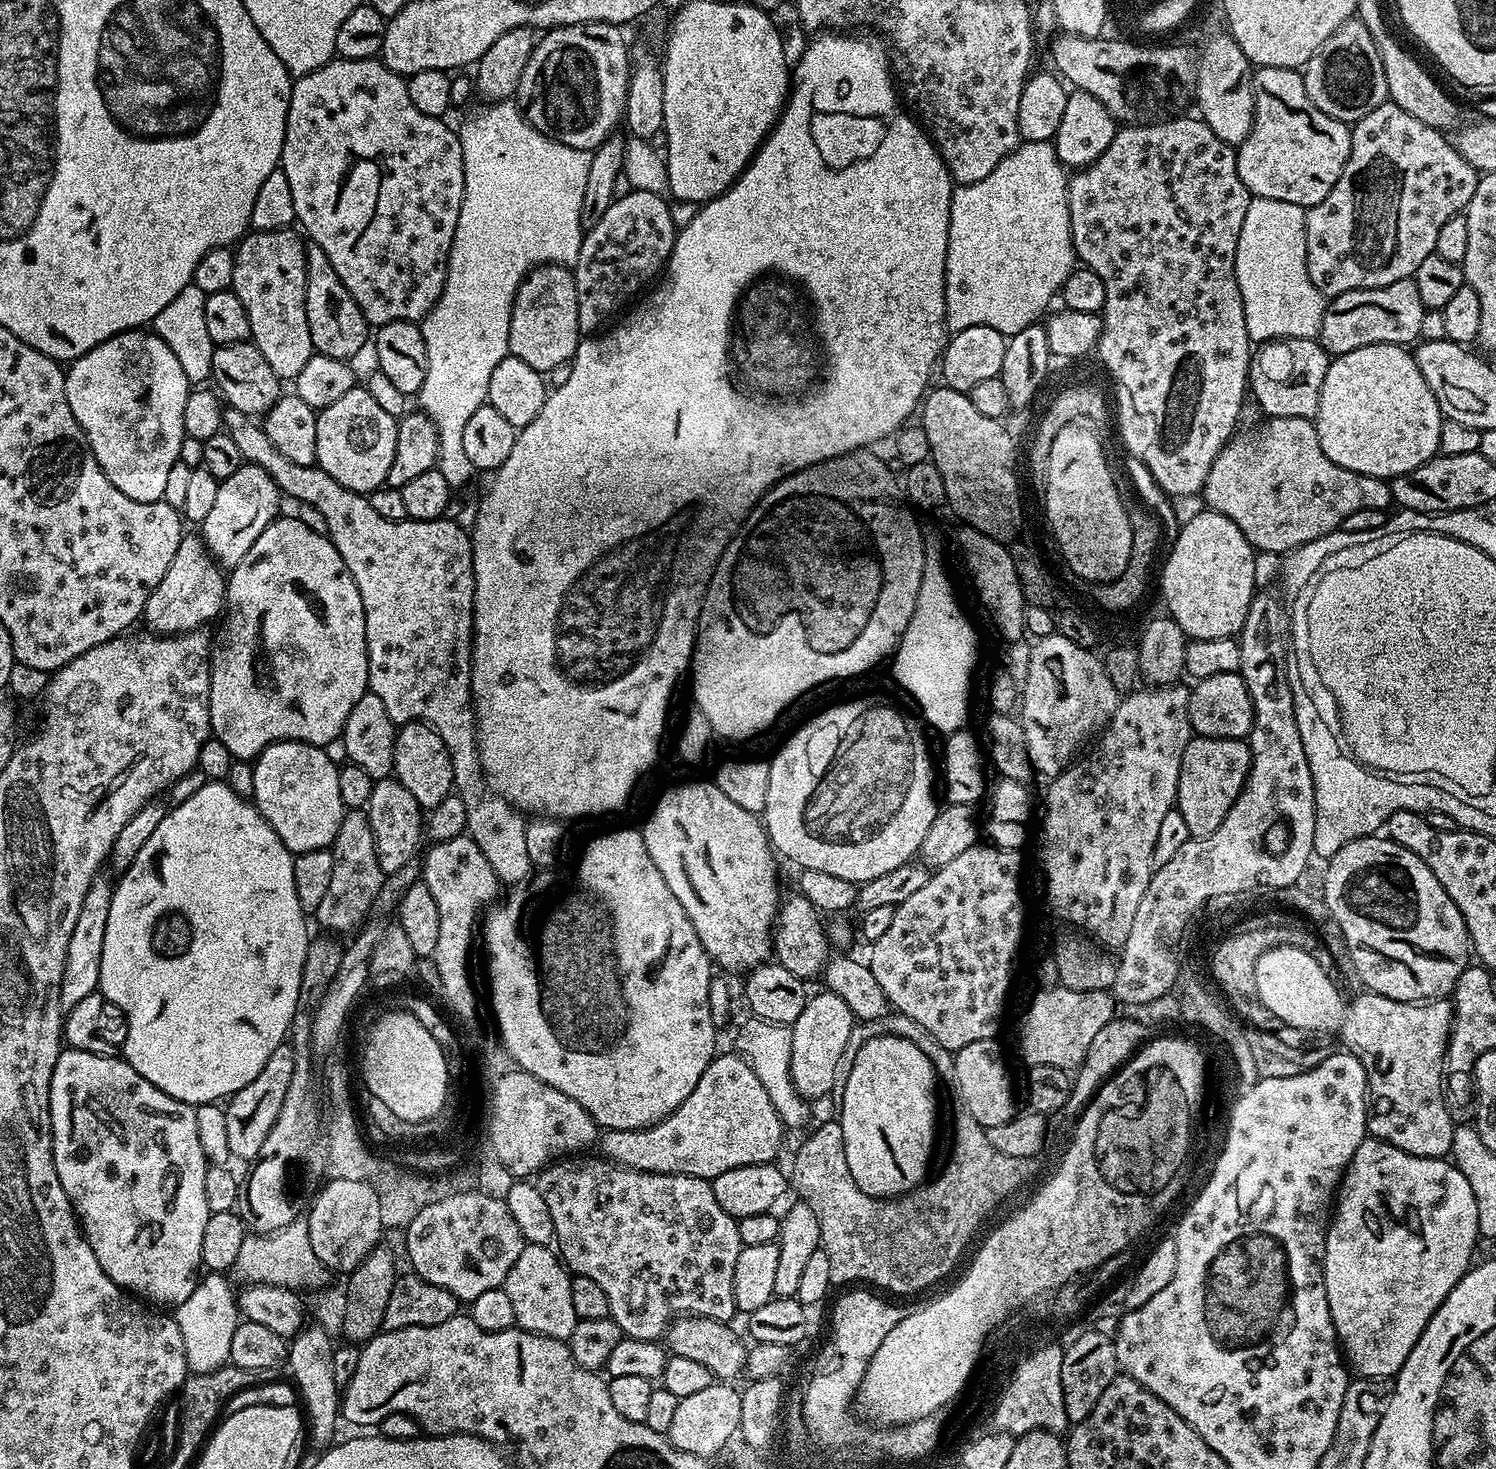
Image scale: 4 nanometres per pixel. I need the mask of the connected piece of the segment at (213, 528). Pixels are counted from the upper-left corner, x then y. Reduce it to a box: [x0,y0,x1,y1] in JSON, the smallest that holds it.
[198,463,281,570]

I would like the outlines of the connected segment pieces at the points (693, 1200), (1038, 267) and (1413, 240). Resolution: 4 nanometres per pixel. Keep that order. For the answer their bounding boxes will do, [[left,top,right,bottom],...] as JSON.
[[534,1154,742,1341],[944,140,1078,337],[1306,102,1478,298]]

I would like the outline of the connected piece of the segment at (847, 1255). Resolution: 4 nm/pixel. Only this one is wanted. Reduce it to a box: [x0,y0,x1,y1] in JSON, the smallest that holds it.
[792,1112,1035,1293]

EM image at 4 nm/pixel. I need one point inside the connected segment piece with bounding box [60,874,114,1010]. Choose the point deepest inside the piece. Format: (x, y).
(81, 976)

